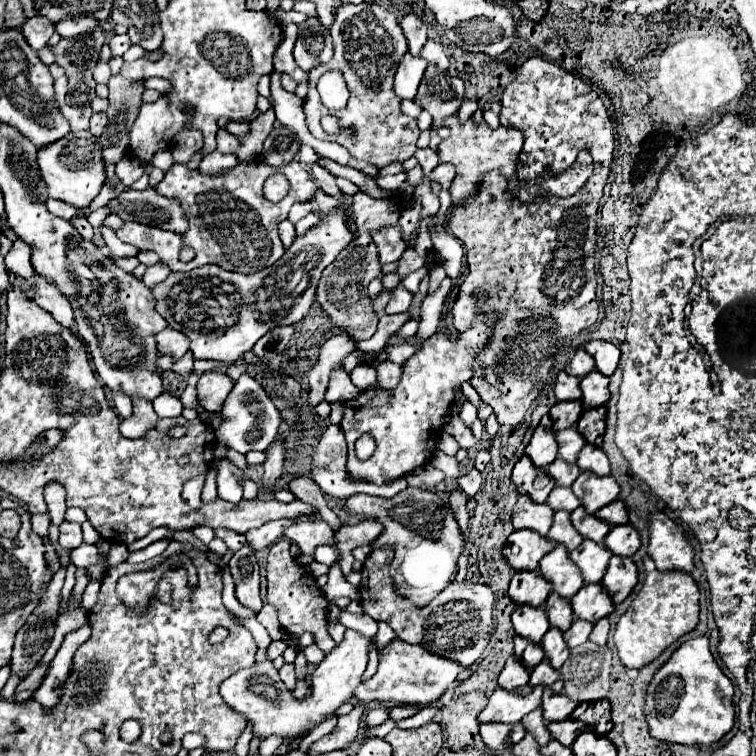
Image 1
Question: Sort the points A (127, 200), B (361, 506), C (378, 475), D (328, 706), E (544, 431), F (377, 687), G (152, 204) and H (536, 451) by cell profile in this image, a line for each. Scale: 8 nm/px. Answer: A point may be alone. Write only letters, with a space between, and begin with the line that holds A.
A G
B
C
D
E H
F

